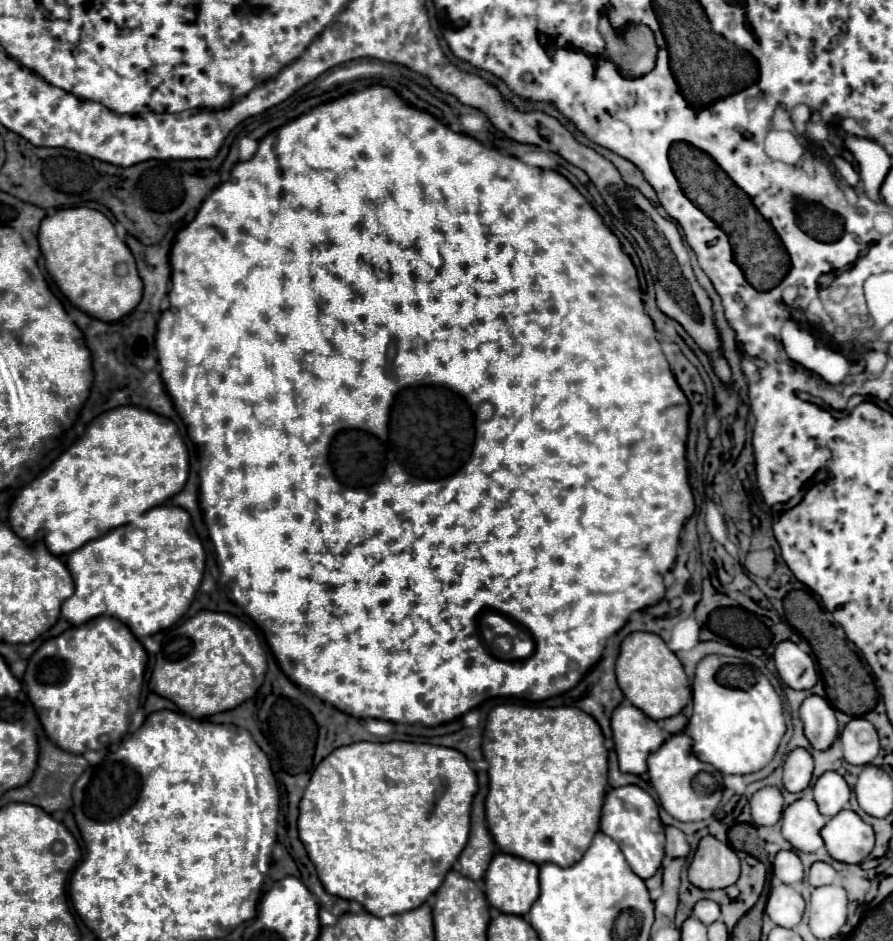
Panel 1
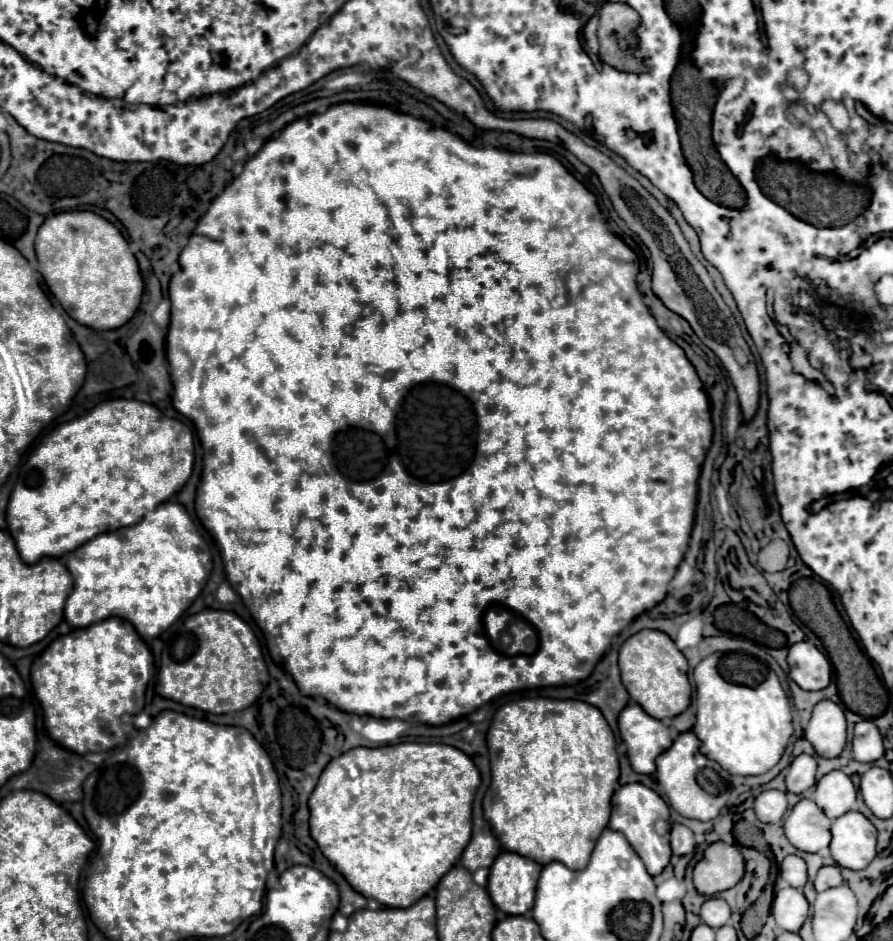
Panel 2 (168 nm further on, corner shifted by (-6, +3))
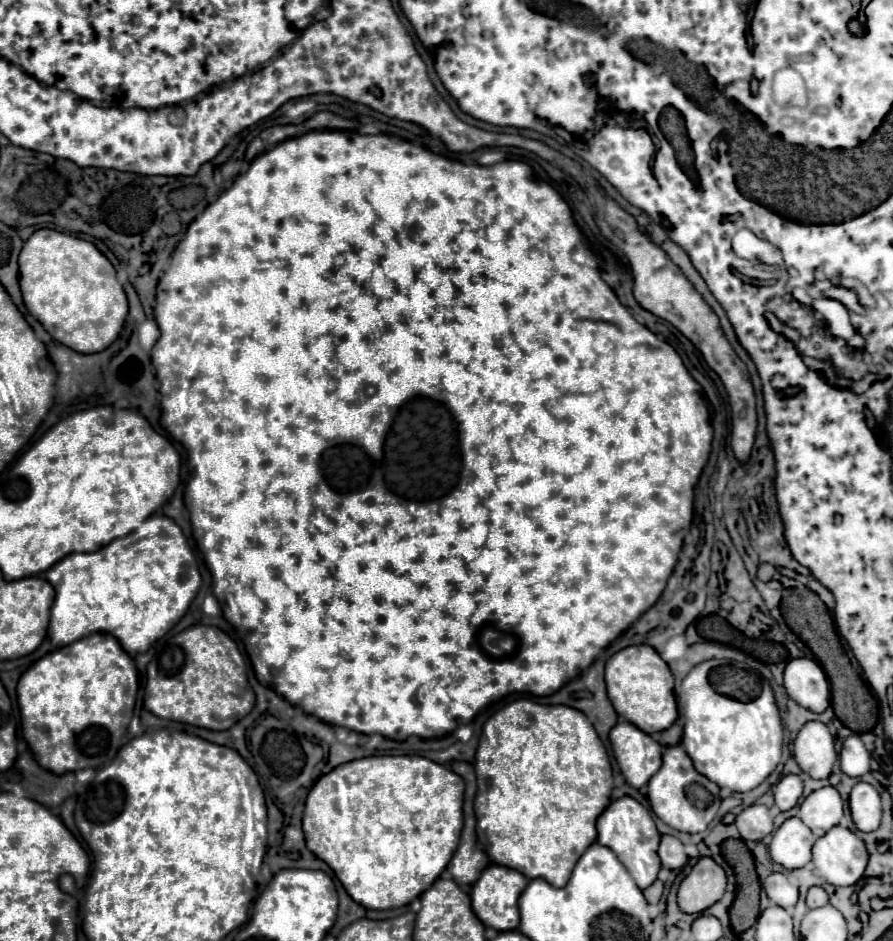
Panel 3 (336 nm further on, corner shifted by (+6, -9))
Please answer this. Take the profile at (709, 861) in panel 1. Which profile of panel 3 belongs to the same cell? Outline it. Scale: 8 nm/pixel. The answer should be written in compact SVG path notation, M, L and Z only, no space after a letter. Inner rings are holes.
M701 857L691 873L681 881L677 903L683 913L701 913L717 903L725 893L725 871L711 859Z

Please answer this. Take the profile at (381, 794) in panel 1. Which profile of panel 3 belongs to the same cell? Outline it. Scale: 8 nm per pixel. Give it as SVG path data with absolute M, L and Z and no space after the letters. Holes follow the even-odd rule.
M375 755L345 763L323 775L309 791L303 833L307 847L339 877L347 893L367 909L395 909L411 903L447 867L463 827L463 779L447 767L415 755Z

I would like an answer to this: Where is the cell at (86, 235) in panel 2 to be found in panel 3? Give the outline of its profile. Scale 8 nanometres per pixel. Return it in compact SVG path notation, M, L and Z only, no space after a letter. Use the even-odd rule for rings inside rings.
M53 229L35 231L19 255L19 285L27 311L55 341L77 353L107 349L123 329L127 317L125 291L109 259L89 241Z

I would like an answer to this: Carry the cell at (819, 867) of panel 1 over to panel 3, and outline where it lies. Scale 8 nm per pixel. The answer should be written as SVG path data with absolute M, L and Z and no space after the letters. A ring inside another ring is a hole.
M811 887L807 893L807 905L811 909L817 909L817 907L823 907L825 903L827 903L827 893L823 891L823 887Z

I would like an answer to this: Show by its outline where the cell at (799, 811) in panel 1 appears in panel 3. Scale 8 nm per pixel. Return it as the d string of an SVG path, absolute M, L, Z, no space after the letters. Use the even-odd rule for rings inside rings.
M787 819L775 833L769 845L771 859L785 869L799 869L811 861L811 849L817 837L809 831L809 827L799 819Z

